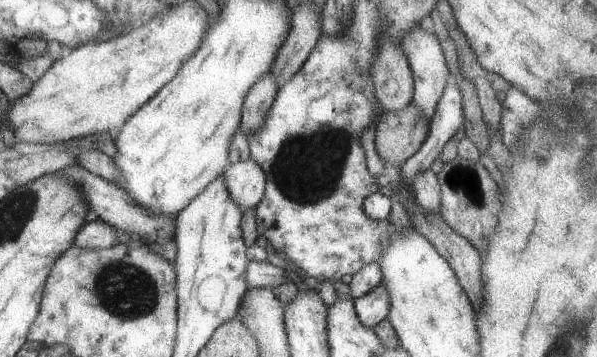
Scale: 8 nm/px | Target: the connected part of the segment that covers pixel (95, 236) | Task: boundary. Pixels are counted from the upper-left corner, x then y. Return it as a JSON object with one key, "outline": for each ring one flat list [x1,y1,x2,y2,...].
{"outline":[[93,217,80,227,73,244,85,249,110,249,119,244,119,238,111,225]]}

